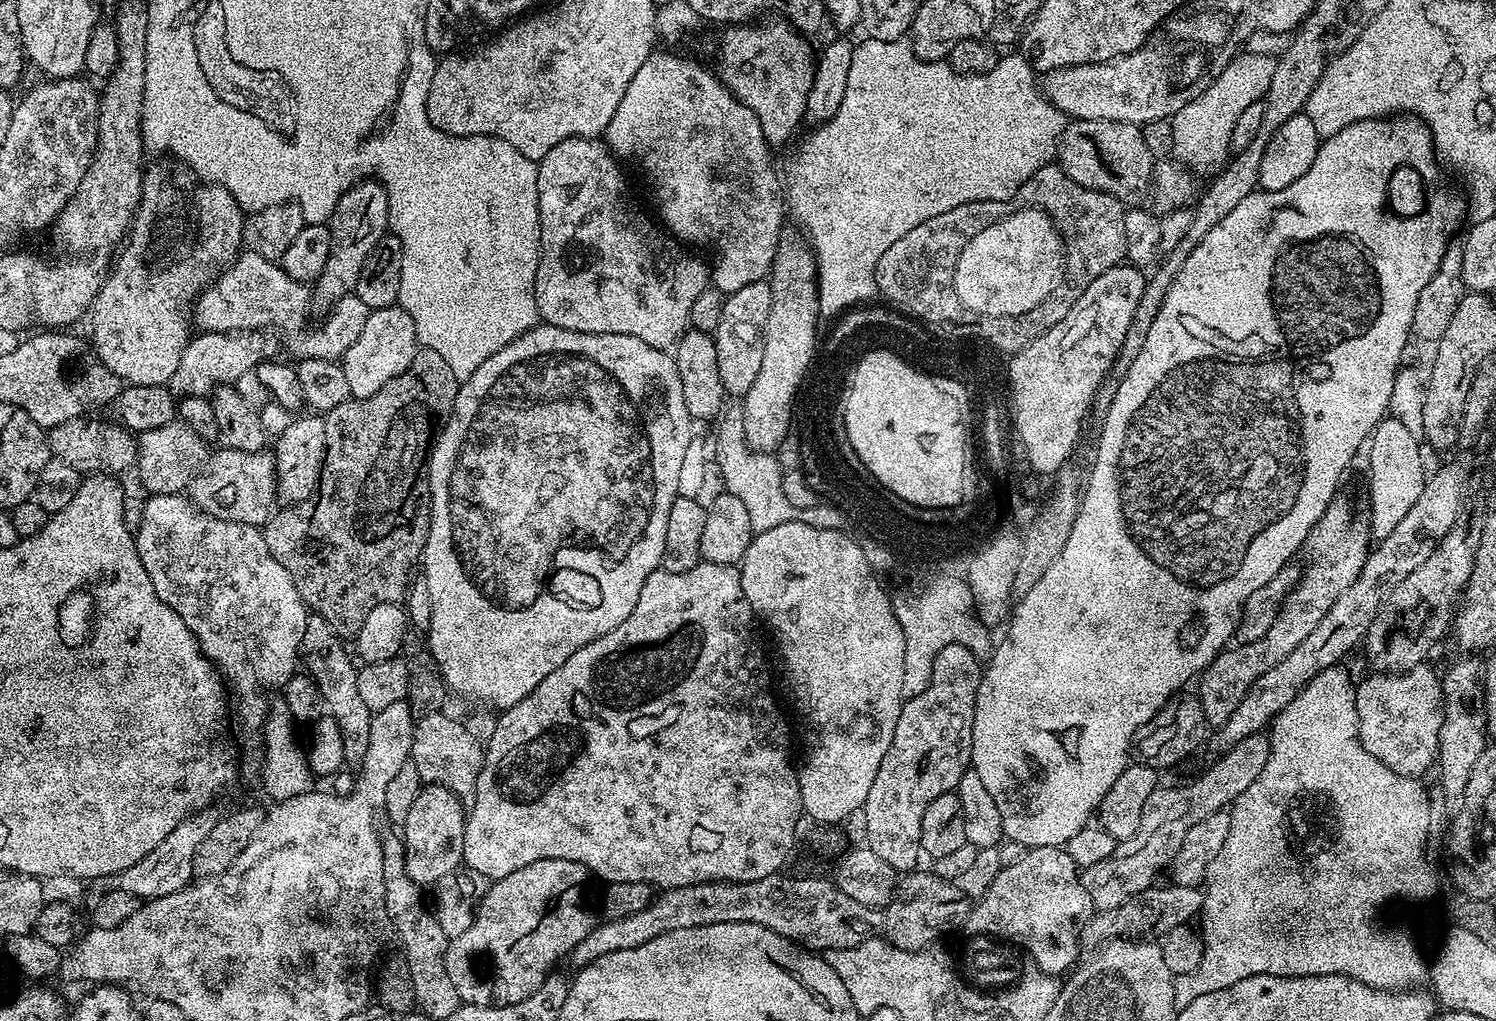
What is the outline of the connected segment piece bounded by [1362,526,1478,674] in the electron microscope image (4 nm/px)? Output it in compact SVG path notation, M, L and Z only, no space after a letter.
M1457 526L1446 534L1446 538L1440 540L1440 544L1432 551L1430 558L1414 570L1414 574L1406 577L1385 600L1380 613L1374 618L1367 636L1362 641L1362 652L1368 655L1368 660L1372 663L1371 671L1376 674L1395 674L1398 672L1409 672L1425 663L1432 652L1432 647L1443 638L1449 635L1450 629L1454 624L1454 617L1458 612L1458 601L1462 593L1468 587L1468 579L1474 570L1476 561L1476 546L1478 540L1468 528Z

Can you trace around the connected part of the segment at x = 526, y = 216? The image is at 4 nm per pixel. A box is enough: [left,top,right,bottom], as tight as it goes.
[360,38,540,382]

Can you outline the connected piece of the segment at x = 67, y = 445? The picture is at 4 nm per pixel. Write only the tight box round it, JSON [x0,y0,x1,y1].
[47,418,137,474]

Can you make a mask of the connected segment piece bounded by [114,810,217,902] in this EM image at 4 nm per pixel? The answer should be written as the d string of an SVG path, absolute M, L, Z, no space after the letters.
M204 810L199 814L188 816L183 823L170 830L150 854L142 858L134 866L122 870L114 878L114 888L117 892L123 892L125 897L141 896L141 901L157 900L166 898L166 894L174 894L178 890L187 888L193 883L192 867L194 866L194 854L198 854L198 846L202 846L202 838L210 834L210 830L216 825L217 817L211 816L211 811Z

